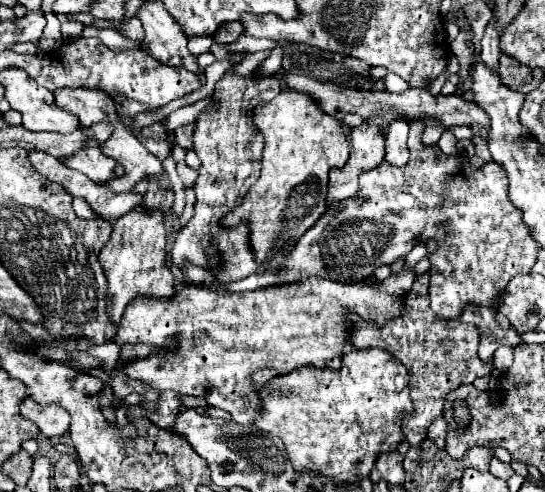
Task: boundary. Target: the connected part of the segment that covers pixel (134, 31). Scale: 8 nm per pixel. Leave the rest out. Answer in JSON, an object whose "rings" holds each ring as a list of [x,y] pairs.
{"rings":[[[136,16],[128,24],[118,24],[118,30],[122,30],[130,40],[136,40],[136,42],[144,40],[144,28]]]}

